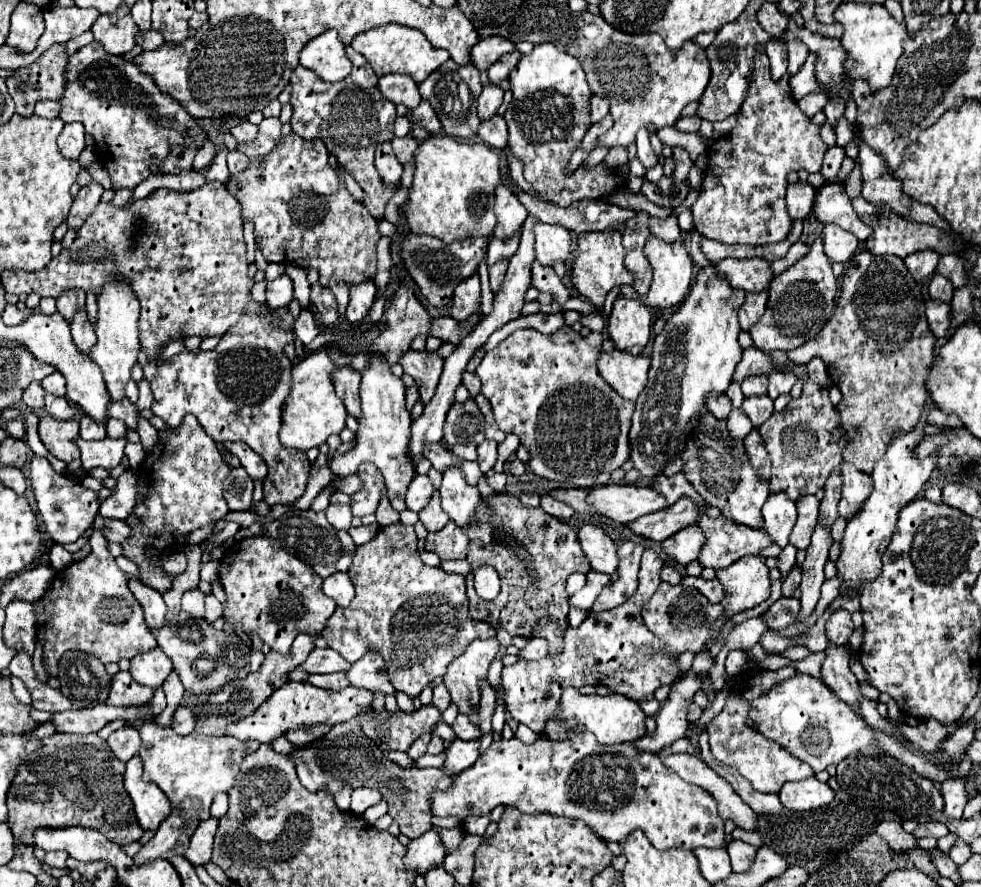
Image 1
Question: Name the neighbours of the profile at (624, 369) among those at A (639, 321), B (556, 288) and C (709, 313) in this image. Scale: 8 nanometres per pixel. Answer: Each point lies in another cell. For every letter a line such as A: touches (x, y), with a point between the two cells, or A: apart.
A: touches (627, 353)
B: apart
C: touches (647, 380)

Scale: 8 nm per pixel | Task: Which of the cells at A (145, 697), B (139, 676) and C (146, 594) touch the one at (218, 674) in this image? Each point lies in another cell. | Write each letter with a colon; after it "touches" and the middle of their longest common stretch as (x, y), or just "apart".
A: apart
B: touches (167, 656)
C: touches (161, 625)

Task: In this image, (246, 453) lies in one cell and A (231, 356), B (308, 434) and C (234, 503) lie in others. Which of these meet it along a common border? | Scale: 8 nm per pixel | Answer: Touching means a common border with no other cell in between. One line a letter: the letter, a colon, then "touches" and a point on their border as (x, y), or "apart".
A: touches (254, 451)
B: apart
C: touches (247, 472)

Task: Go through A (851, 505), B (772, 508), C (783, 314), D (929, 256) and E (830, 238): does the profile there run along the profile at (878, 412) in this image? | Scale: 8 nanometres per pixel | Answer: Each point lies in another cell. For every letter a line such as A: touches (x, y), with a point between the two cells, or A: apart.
A: touches (856, 468)
B: apart
C: touches (823, 325)
D: touches (910, 272)
E: touches (852, 256)

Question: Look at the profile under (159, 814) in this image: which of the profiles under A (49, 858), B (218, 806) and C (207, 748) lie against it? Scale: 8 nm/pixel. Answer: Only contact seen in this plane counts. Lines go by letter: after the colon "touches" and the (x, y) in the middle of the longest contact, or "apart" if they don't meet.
A: apart
B: apart
C: touches (158, 787)

